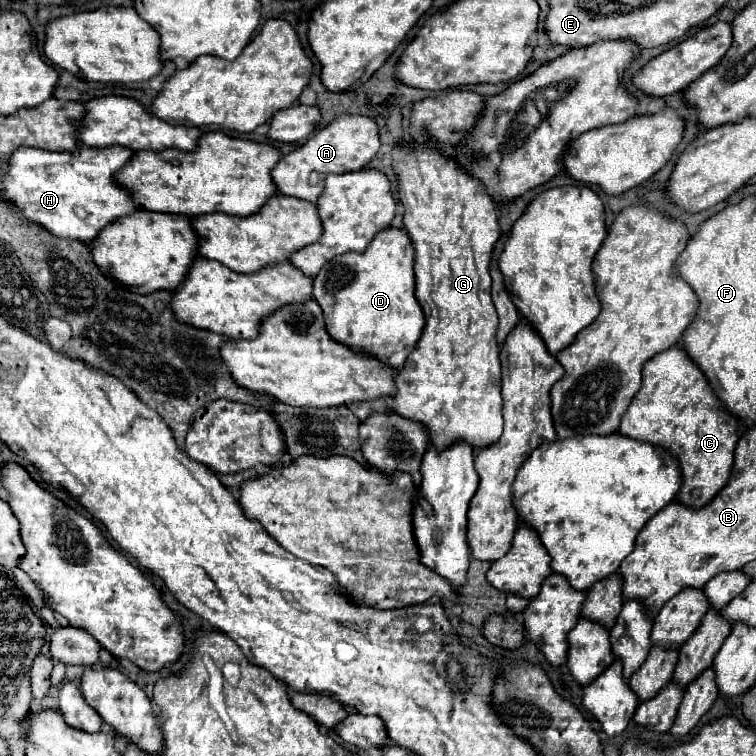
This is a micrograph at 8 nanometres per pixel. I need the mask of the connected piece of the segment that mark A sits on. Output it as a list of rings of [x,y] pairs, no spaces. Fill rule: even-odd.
[[[340,114],[336,116],[326,128],[316,132],[312,138],[308,138],[302,146],[286,154],[274,168],[272,168],[272,180],[280,194],[294,196],[306,202],[316,202],[324,188],[324,174],[344,174],[362,170],[372,156],[380,150],[378,140],[378,126],[368,116],[354,116],[354,114]],[[314,174],[318,180],[314,182]]]

